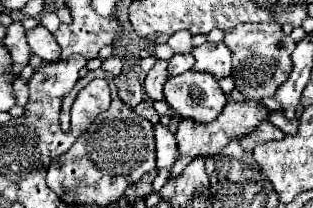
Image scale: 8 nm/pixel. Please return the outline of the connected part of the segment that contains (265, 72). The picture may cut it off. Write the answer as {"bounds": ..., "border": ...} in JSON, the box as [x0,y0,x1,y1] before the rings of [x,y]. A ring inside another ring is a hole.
{"bounds":[223,23,295,99],"border":[[[245,23],[237,25],[233,29],[223,31],[225,39],[223,43],[233,53],[233,73],[235,87],[247,97],[247,99],[263,99],[273,97],[275,91],[281,87],[281,83],[289,77],[293,69],[291,53],[295,49],[295,41],[281,31],[281,25],[277,23]]]}

